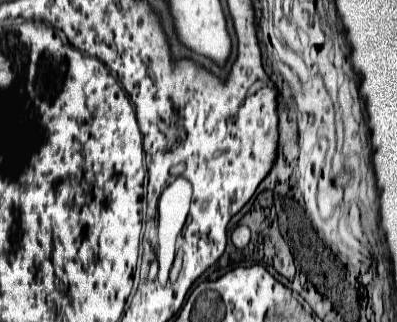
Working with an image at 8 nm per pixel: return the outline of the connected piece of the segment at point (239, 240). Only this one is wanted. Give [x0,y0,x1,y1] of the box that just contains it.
[231,225,251,249]

